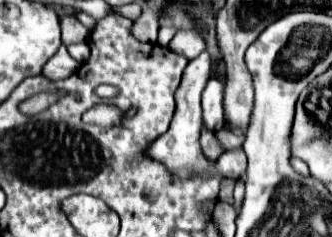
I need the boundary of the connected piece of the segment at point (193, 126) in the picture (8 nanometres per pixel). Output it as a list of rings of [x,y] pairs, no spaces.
[[[203,51],[197,59],[189,61],[181,79],[181,85],[175,93],[175,101],[177,101],[177,109],[171,121],[171,127],[167,129],[167,133],[163,133],[159,139],[155,139],[155,143],[151,145],[151,159],[163,163],[169,171],[173,171],[179,179],[189,179],[189,177],[209,177],[209,175],[223,175],[223,177],[231,177],[231,179],[239,179],[245,175],[247,169],[247,157],[243,149],[233,149],[233,167],[231,165],[231,155],[223,153],[215,163],[205,159],[203,151],[201,151],[201,129],[203,129],[203,121],[201,121],[201,91],[209,79],[211,73],[211,57],[207,51]]]

